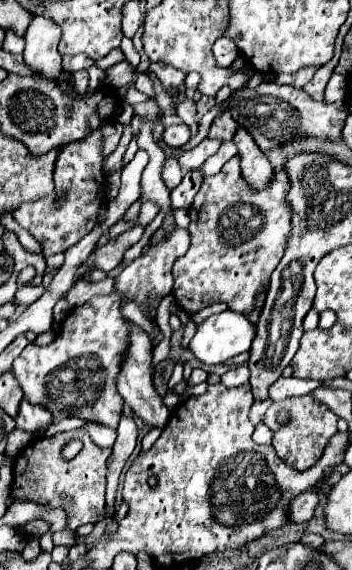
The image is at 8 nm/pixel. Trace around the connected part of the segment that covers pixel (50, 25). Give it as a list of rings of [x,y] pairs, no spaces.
[[[34,16],[24,40],[24,60],[28,70],[34,72],[36,78],[56,80],[62,70],[62,56],[58,52],[60,26],[56,26],[52,20]]]

